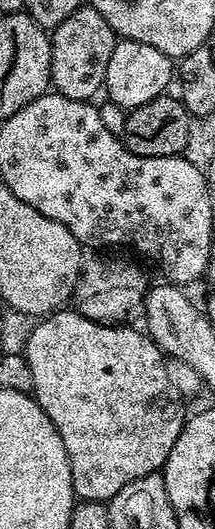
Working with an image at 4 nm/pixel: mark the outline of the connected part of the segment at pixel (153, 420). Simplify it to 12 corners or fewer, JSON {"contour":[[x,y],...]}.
{"contour":[[35,323],[31,393],[77,499],[163,471],[186,421],[143,329]]}

